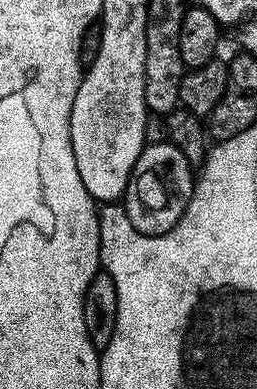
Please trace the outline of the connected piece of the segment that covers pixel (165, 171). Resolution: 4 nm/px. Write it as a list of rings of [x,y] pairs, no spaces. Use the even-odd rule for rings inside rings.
[[[169,140],[151,142],[143,149],[126,185],[124,205],[128,220],[140,234],[167,234],[186,211],[196,181],[192,163]]]

